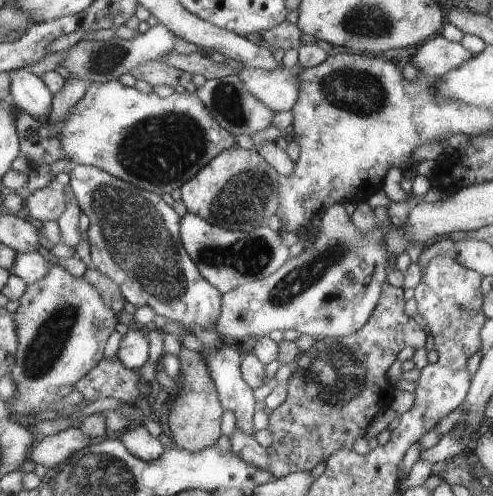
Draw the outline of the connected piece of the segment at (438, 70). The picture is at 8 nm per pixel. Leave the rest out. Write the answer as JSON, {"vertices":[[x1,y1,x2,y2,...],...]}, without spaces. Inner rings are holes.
{"vertices":[[439,35,421,45,409,62,419,70,419,74,441,77,455,68,461,68,475,55,463,44,451,42]]}

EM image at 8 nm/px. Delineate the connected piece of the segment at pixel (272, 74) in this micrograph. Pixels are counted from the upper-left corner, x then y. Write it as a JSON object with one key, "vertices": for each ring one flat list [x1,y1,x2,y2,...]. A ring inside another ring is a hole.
{"vertices":[[283,62,275,70,243,67,239,78,245,82,247,90,273,112,292,111,301,94,303,68,301,63,287,66]]}

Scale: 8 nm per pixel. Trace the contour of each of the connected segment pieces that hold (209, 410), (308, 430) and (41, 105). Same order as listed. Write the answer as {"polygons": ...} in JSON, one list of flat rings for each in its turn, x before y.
{"polygons":[[[181,349,179,353,183,376,186,377,186,391,179,394,173,410,168,416,168,427,173,436,173,444,177,448,189,452,203,452,217,444,221,438,221,418,223,418,223,404,217,392,217,386,211,378,211,370,207,366,207,356,203,352]],[[387,282,375,313,361,330,345,337,318,340,306,352,300,353,297,370,289,377,285,386,288,395,285,402,269,415,269,430,272,445,268,448,271,471,280,479,295,472,313,470,317,464,325,465,329,456,339,448,351,450,357,440,367,434,367,428,377,412,387,410,393,402,395,391,387,378,387,370,395,364,399,352,407,346,423,348,425,330,419,326,416,316,407,314,405,290]],[[25,69,11,70,8,75,10,97,20,110,31,112,31,116,49,116,53,112,54,94,47,88,40,76,36,76]]]}

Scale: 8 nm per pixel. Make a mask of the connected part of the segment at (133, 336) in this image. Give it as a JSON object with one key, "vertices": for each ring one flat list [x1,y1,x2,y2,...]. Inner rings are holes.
{"vertices":[[133,326,122,335,116,355,122,360,125,368,135,370,145,366,145,362,149,360,149,352,151,352,151,342,148,333,143,327,137,329]]}

